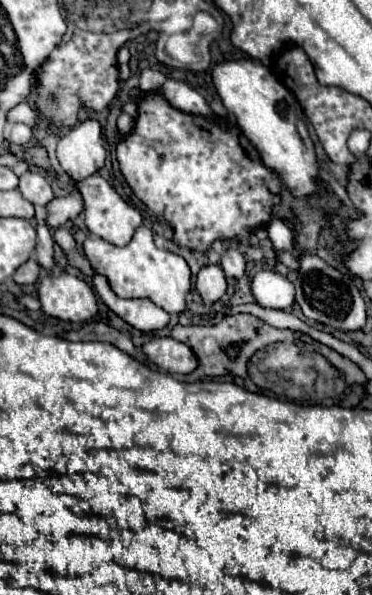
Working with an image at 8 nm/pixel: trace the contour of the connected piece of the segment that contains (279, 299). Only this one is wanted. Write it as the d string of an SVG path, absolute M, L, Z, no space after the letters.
M259 270L251 278L251 294L263 308L291 310L295 302L295 286L277 270Z

